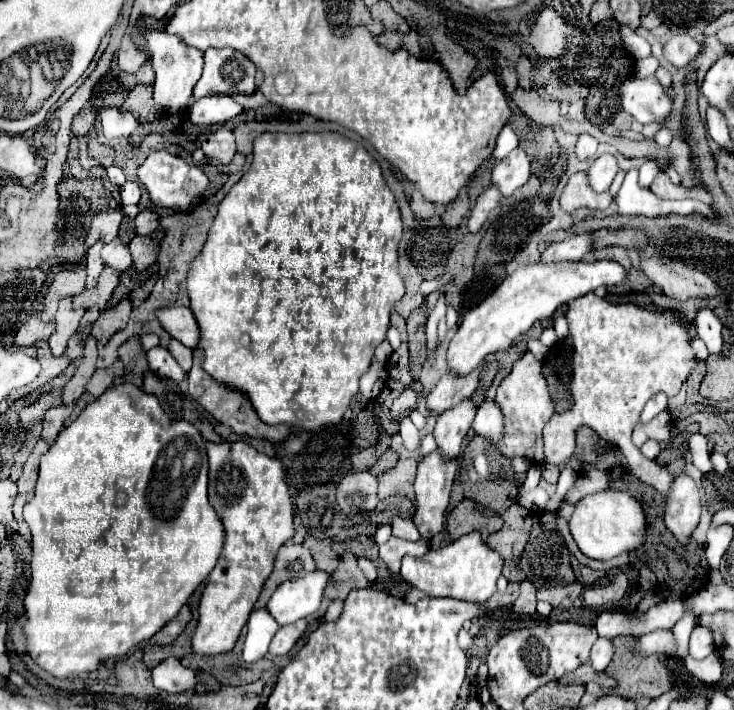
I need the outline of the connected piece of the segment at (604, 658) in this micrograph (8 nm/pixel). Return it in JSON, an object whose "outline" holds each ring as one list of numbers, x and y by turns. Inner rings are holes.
{"outline":[[598,639,590,651,590,663,594,667,594,671,604,671,608,667,608,663,612,661,612,655,614,655,614,647,612,647,612,641,610,639]]}

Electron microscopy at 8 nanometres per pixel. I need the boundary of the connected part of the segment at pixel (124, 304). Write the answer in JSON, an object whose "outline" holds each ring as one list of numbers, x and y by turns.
{"outline":[[122,299,116,307,108,307,100,313,100,317,96,319,96,323,92,325,92,337,98,341,98,343,106,343,114,333,122,331,128,323,128,317,130,317,130,311,132,311,132,305,128,299]]}

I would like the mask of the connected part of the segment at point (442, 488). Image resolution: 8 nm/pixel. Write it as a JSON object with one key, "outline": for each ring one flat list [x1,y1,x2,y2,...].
{"outline":[[432,451,430,455,422,457,422,461,418,465,418,475,416,475,416,483,414,483,418,503,416,503,416,513,414,513,412,521,424,539,430,539,432,535,436,535,444,525,444,513,448,507,450,489,452,489,452,481,454,481,456,471,458,471,458,461,456,459,442,459,442,455,438,451]]}

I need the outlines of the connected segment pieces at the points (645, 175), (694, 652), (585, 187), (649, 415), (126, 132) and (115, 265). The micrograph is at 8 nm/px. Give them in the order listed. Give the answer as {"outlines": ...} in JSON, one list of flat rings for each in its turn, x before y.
{"outlines":[[[654,159,644,161,642,167,640,167,640,185,648,187,648,185,656,179,656,175,658,175,660,171,662,171,662,169,660,169,660,165,658,165]],[[696,625,692,635,690,635,690,655,694,659,704,659,710,653,714,653,714,639,712,639,712,631,708,627]],[[574,173,560,195,560,207,564,211,574,211,576,207,582,207,582,205,604,211,608,209,610,203,612,203,610,191,596,193,588,183,588,173]],[[664,393,654,395,654,397,646,403,646,407,644,407,644,411,642,411,638,423,650,423,650,421,660,413,660,411,666,409,666,401,668,401,668,397,666,397]],[[102,107,100,121,108,139,128,139,138,129,138,119,132,113,120,113,116,107]],[[114,239,112,243,106,243,102,247,102,261,106,267,122,273,132,265,132,257,128,253,128,247,122,245,118,239]]]}

